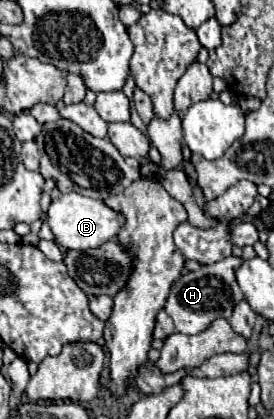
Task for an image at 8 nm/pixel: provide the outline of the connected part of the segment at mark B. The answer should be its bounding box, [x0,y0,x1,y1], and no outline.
[46,192,122,250]

